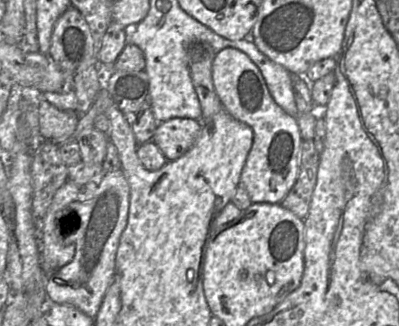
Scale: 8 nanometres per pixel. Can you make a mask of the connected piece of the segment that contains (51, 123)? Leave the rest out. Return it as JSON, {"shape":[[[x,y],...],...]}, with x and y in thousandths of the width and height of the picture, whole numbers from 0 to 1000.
{"shape":[[[98,291],[98,377],[100,408],[123,433],[158,442],[180,426],[190,399],[198,353],[185,337],[153,337]]]}

